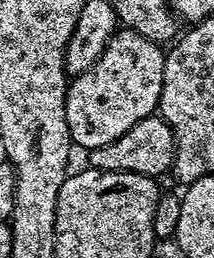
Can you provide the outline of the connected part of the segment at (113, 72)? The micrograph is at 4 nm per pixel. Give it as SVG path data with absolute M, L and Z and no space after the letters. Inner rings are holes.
M119 28L94 66L69 82L66 118L71 142L83 151L104 147L104 143L120 139L132 123L151 116L158 107L165 62L159 42L144 39L144 35L131 29Z

